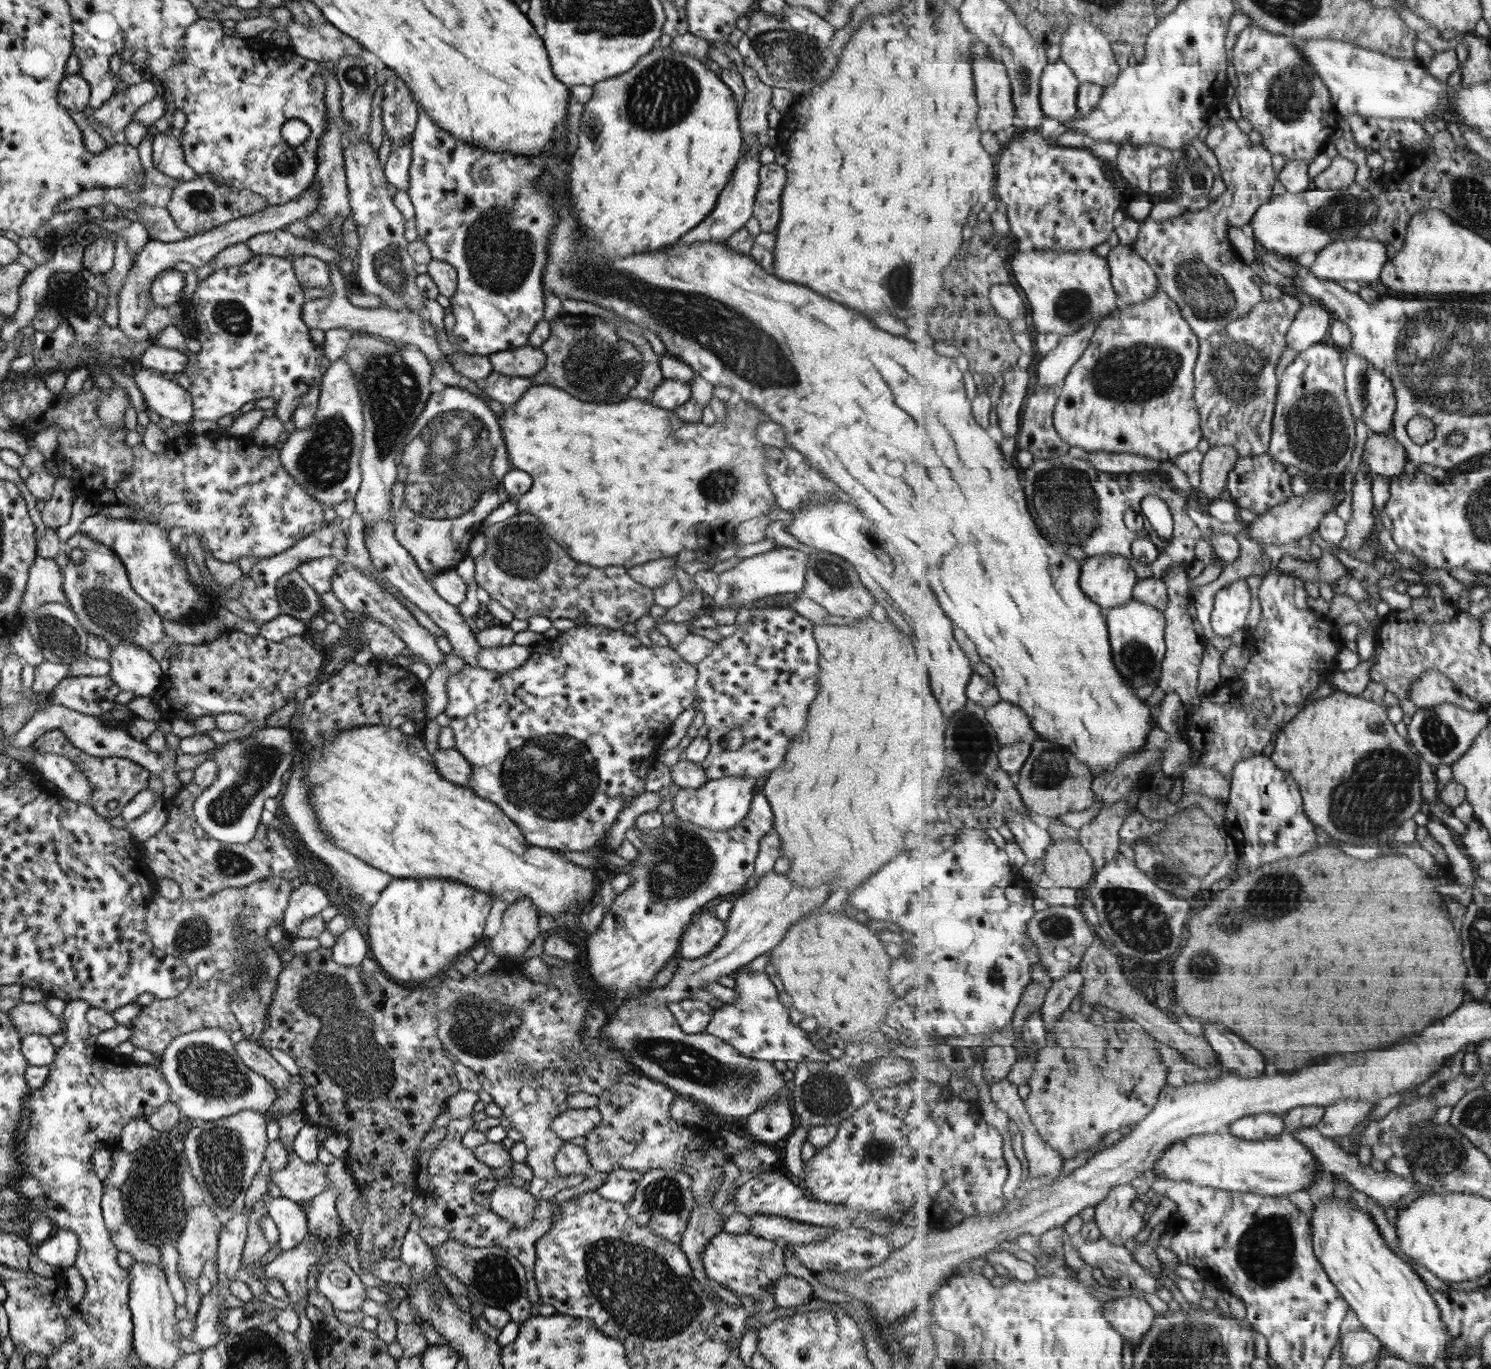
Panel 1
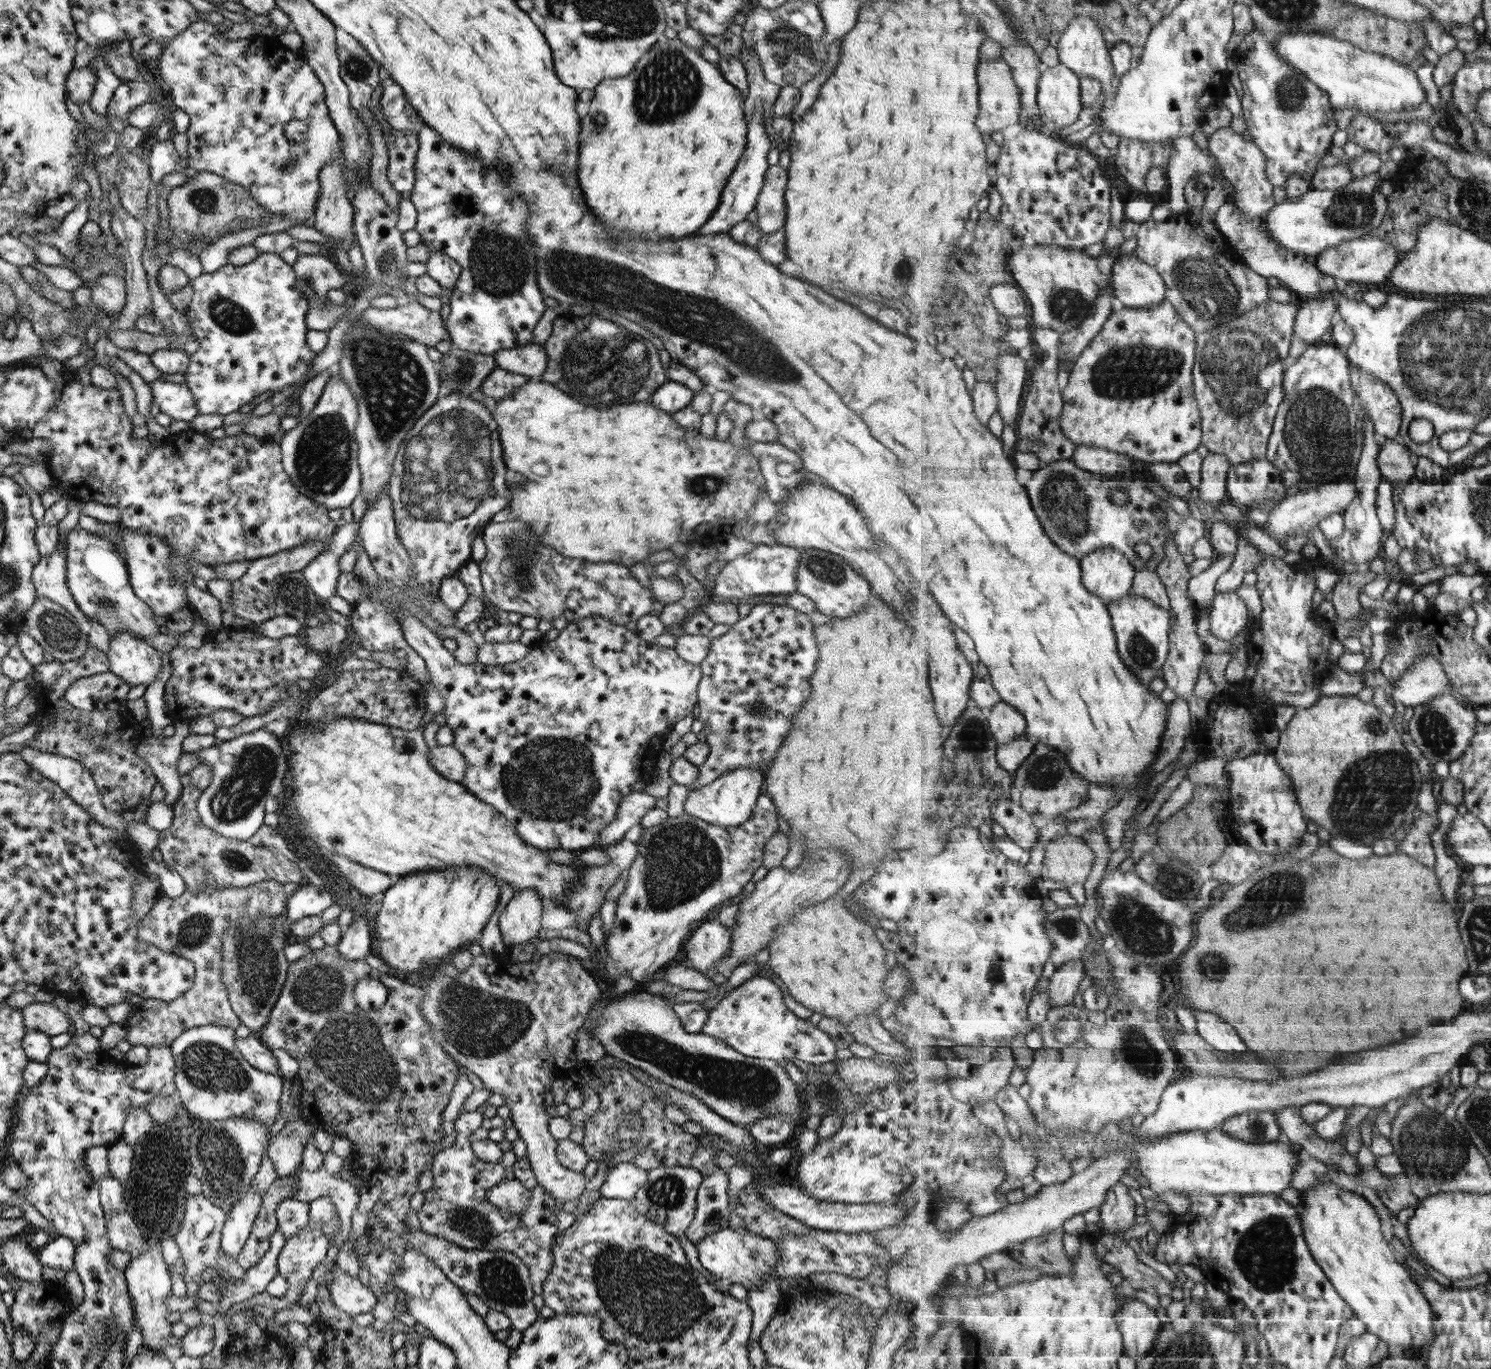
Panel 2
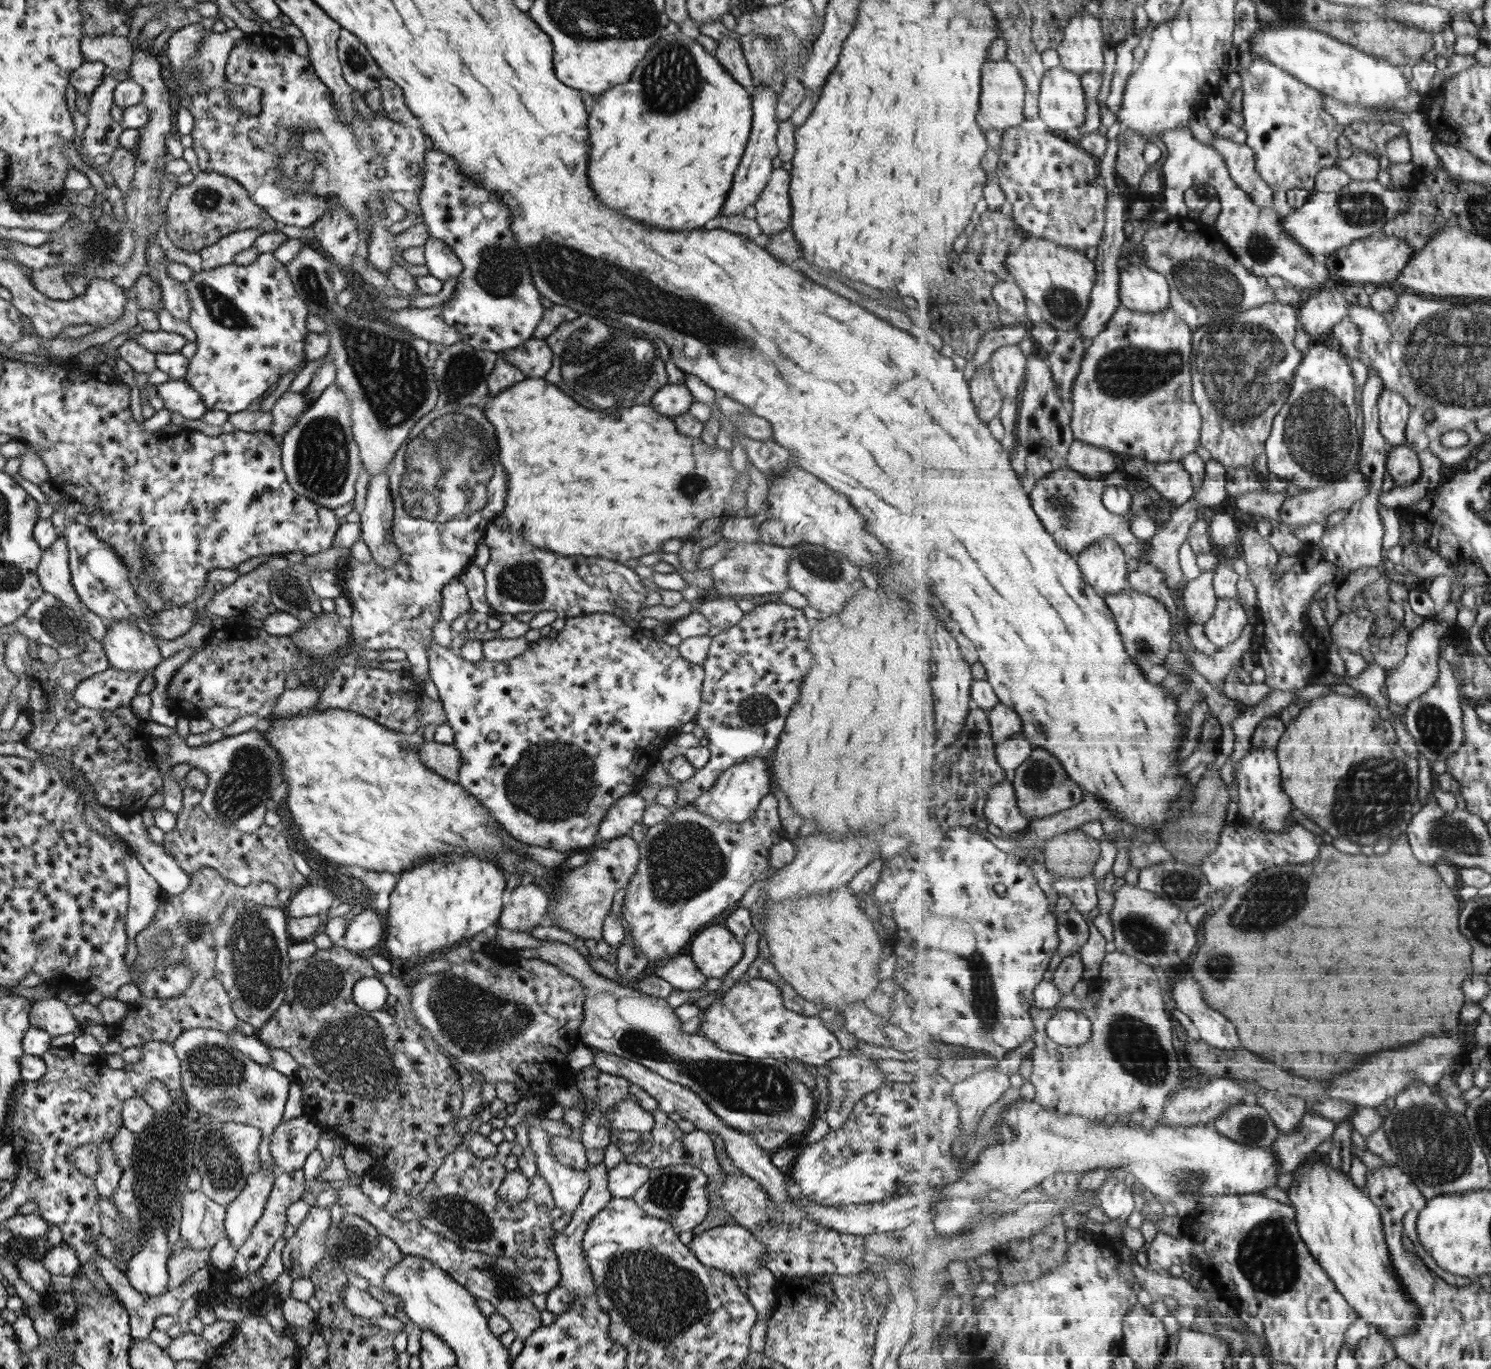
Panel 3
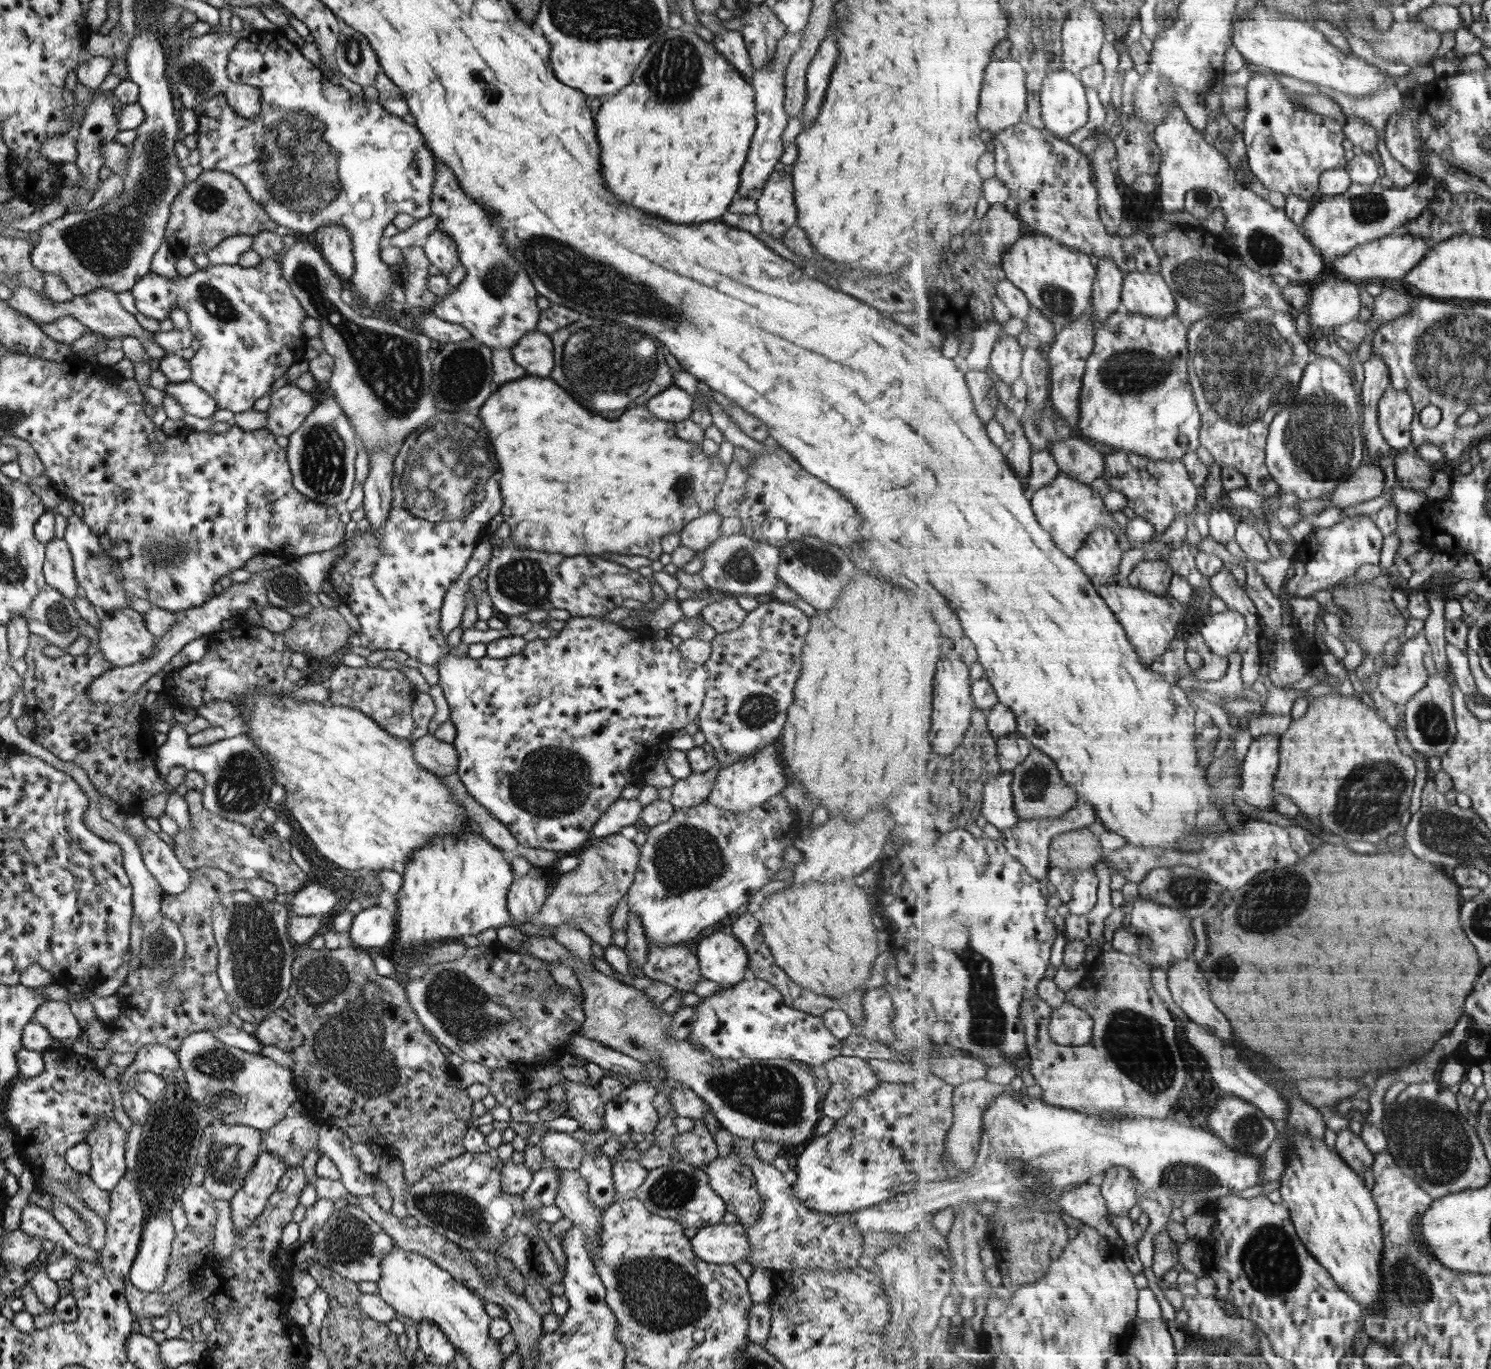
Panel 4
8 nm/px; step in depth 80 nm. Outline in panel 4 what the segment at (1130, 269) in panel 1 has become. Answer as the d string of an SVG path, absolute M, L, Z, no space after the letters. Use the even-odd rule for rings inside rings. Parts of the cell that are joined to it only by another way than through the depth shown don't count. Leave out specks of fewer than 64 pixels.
M1131 272L1122 286L1123 309L1158 319L1175 315L1177 303L1160 273Z

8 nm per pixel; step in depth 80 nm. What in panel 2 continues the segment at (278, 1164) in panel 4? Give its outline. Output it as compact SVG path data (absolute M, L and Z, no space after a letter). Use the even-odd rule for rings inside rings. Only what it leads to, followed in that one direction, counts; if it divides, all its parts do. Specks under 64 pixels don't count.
M251 1188L226 1214L220 1233L221 1252L236 1260L239 1251L249 1236L251 1226L261 1206L261 1196Z

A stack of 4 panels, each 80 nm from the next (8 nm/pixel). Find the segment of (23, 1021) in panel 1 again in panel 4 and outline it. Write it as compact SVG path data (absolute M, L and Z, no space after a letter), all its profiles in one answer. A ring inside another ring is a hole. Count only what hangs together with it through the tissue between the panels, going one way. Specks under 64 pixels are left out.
M46 1000L33 1013L30 1022L36 1022L47 1030L52 1039L79 1039L82 1036L81 1022L71 1014L67 1002Z

